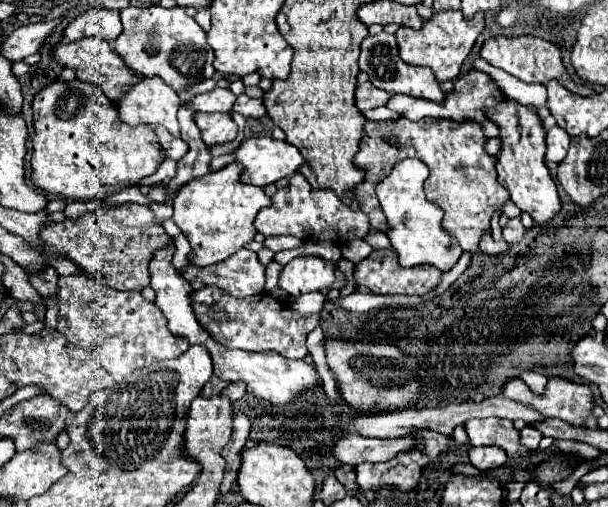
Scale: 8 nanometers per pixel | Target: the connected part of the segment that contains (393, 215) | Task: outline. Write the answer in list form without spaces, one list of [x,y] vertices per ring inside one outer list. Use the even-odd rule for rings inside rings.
[[[407,158],[399,162],[391,170],[391,174],[377,184],[375,190],[377,190],[377,198],[381,202],[381,210],[389,226],[385,234],[389,236],[389,242],[393,250],[397,252],[399,264],[401,266],[431,264],[431,266],[437,266],[441,272],[447,272],[449,268],[457,264],[463,250],[459,242],[455,242],[455,238],[451,238],[451,234],[443,230],[443,224],[441,224],[443,210],[435,202],[427,200],[423,192],[423,184],[427,176],[429,176],[429,170],[423,162],[415,158]]]

